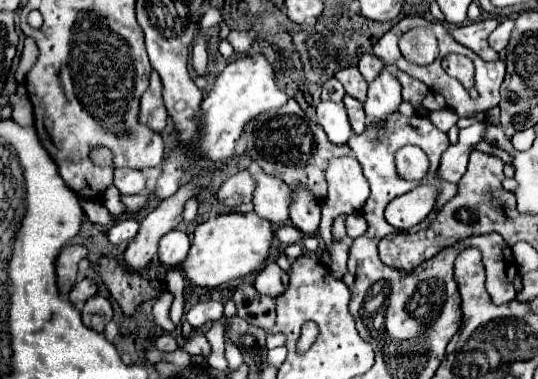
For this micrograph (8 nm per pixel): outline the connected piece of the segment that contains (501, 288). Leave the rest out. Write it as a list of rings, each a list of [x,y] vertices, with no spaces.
[[[491,232],[481,236],[471,236],[469,246],[479,248],[483,254],[485,286],[492,302],[495,305],[511,302],[515,298],[513,276],[517,274],[517,266],[507,242],[499,234]]]

